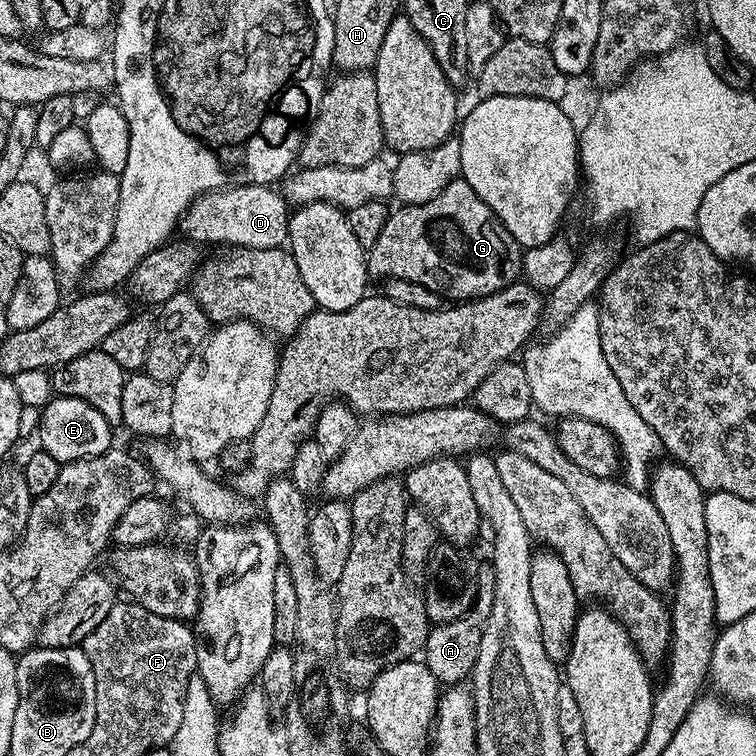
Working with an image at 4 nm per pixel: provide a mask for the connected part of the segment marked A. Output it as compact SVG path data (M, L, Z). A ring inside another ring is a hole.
M480 566L476 569L476 597L472 608L462 618L454 618L454 622L437 624L429 627L428 637L422 649L422 663L434 674L437 682L444 686L454 686L471 677L472 668L478 658L478 650L484 633L484 623L494 602L494 570L491 566Z

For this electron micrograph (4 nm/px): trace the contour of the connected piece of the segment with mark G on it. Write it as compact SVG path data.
M457 178L446 186L430 202L400 206L389 215L386 226L382 226L382 234L378 234L378 242L367 249L368 275L376 278L393 280L409 280L418 282L430 290L440 293L441 297L452 302L475 300L477 296L489 296L502 290L508 284L517 283L522 272L522 249L520 244L502 226L498 214L470 190L463 178Z

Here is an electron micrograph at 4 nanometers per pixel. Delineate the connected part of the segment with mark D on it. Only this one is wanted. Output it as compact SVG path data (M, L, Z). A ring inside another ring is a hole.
M237 184L230 188L221 188L211 192L202 192L192 205L184 211L180 219L179 231L184 231L189 241L197 245L224 244L220 246L235 246L238 248L283 248L288 242L288 217L290 205L275 187L266 184Z

